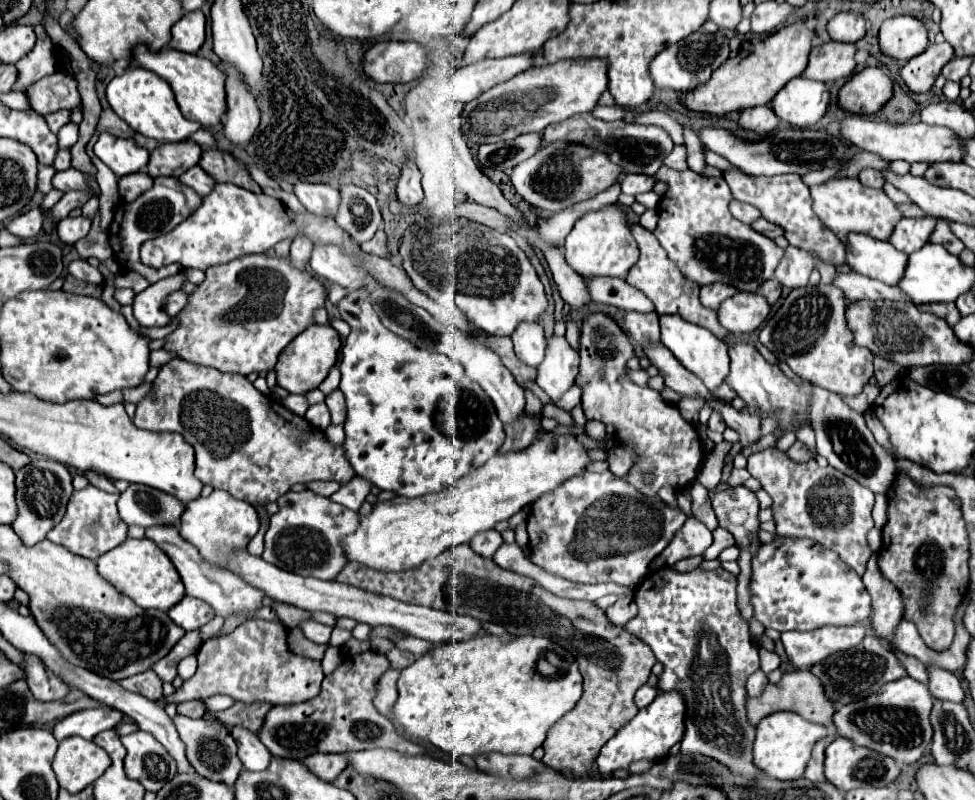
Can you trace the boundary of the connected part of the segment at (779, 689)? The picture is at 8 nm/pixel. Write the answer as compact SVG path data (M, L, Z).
M794 670L782 676L782 680L778 684L768 684L764 688L764 694L760 694L760 698L750 698L746 702L746 714L748 714L748 722L752 722L752 726L756 726L762 718L766 718L768 714L774 712L796 712L802 718L822 724L822 726L832 726L832 714L834 714L834 702L824 694L820 680L810 672L810 670Z

